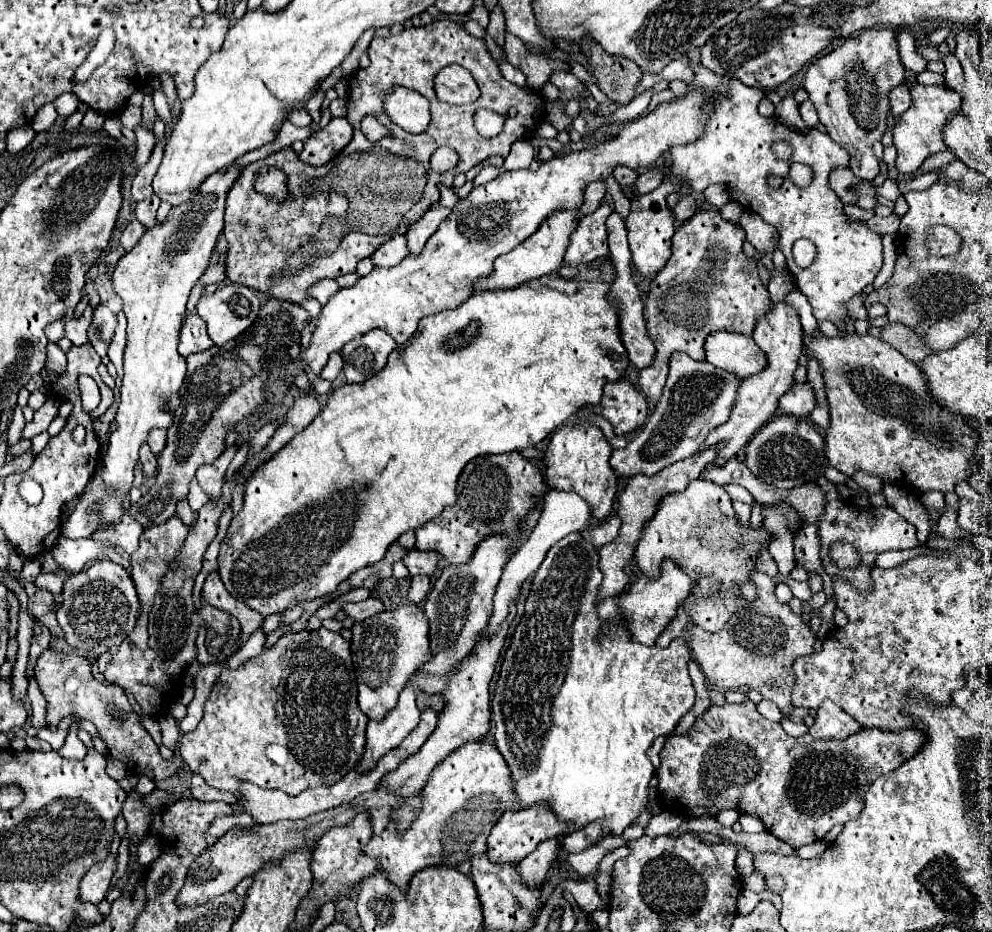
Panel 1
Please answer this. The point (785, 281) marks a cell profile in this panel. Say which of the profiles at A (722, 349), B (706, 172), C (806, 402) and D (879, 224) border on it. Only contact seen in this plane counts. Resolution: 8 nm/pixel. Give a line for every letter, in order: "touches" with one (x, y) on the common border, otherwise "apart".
A: apart
B: touches (793, 278)
C: apart
D: apart

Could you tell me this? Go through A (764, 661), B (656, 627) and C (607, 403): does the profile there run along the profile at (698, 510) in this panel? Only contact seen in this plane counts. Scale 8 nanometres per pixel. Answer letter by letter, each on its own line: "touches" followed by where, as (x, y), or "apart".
A: touches (706, 629)
B: touches (676, 562)
C: apart

